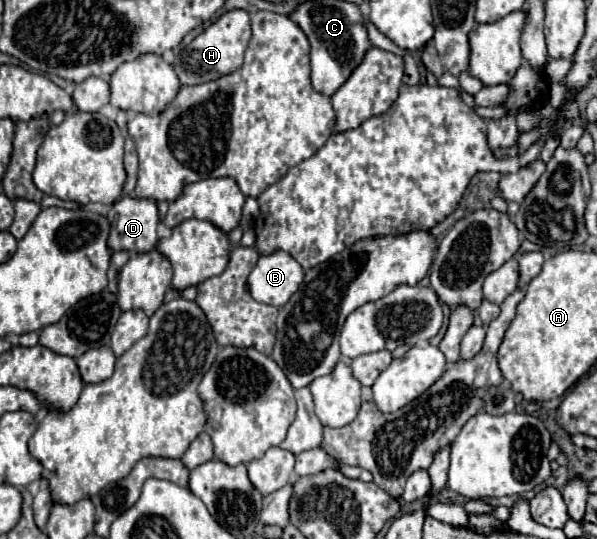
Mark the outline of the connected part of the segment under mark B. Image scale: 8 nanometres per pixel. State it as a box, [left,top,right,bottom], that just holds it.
[249,252,305,306]

